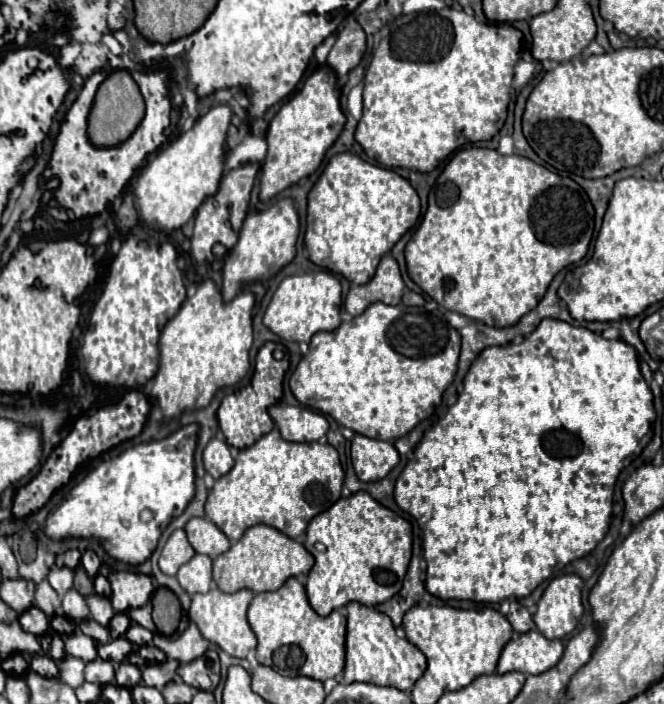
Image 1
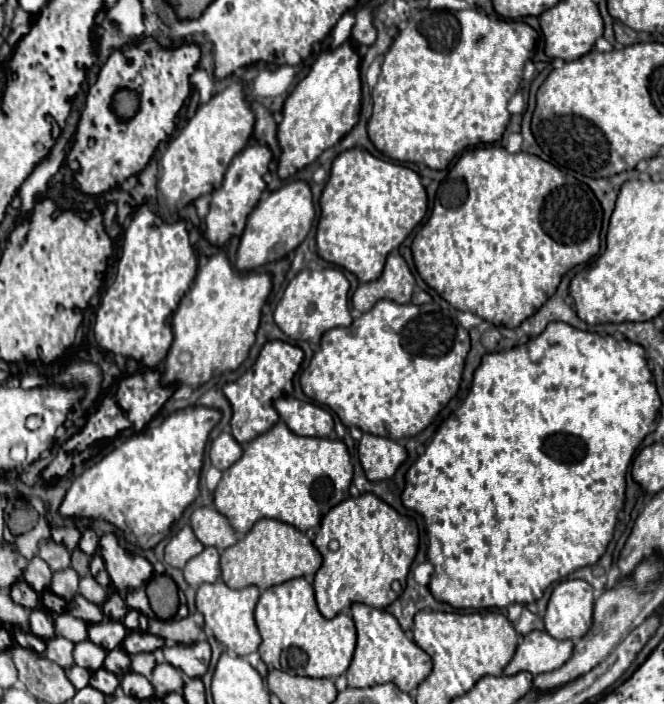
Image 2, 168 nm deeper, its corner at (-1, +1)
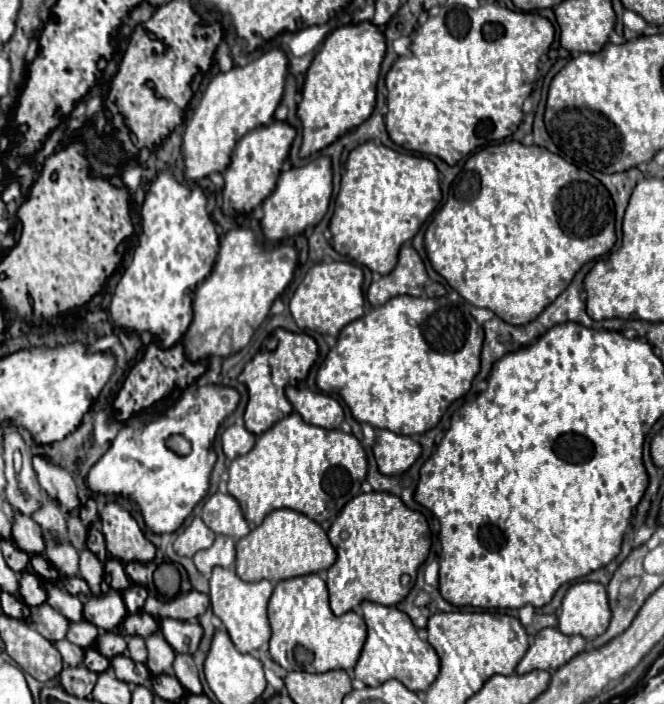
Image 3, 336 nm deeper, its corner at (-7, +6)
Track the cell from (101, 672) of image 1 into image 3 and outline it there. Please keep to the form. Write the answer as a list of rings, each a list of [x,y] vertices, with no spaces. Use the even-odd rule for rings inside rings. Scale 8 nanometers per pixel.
[[[80,620],[80,622],[68,622],[68,632],[66,638],[80,646],[80,648],[90,648],[96,646],[96,638],[98,638],[98,628],[92,626],[92,622],[88,620]]]

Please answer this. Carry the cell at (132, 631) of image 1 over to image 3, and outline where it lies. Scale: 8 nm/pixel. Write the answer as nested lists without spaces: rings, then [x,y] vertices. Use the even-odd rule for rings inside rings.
[[[132,582],[132,584],[128,586],[128,590],[122,592],[122,596],[124,596],[126,608],[128,608],[132,614],[136,614],[136,612],[142,610],[142,606],[144,606],[144,602],[146,602],[146,596],[148,596],[148,590],[146,590],[144,586]]]

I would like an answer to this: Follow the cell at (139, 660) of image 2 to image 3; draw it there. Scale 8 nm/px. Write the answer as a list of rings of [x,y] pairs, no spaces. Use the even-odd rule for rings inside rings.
[[[126,636],[126,650],[128,650],[128,656],[134,660],[134,662],[146,662],[146,642],[144,638],[140,636]]]

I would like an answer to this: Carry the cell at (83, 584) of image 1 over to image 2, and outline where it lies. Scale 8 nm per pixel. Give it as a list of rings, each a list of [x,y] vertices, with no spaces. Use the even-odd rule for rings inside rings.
[[[78,547],[72,551],[72,567],[80,577],[90,573],[90,557],[86,553],[82,553]]]

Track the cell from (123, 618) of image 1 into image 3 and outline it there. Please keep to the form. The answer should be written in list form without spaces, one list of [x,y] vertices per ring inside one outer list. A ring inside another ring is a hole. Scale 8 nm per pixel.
[[[108,556],[108,560],[104,562],[104,582],[102,582],[102,592],[108,592],[110,588],[116,590],[124,590],[130,586],[130,578],[124,572],[124,564],[118,558]]]

